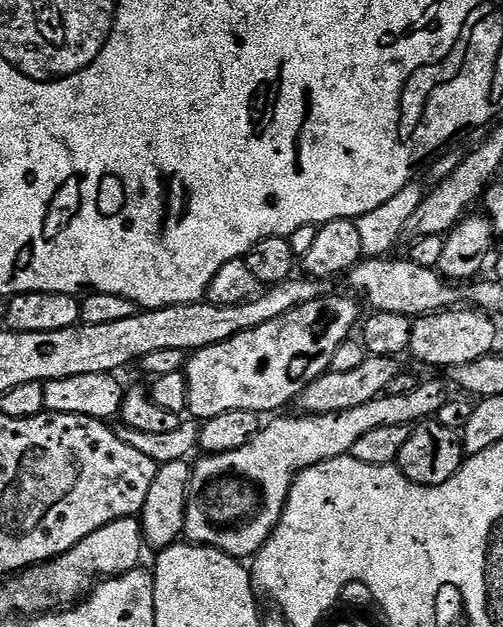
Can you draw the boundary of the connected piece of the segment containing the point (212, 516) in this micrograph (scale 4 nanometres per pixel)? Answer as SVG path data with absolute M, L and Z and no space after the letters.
M421 380L415 387L414 391L406 391L406 395L385 395L382 397L375 397L370 403L362 403L362 407L350 407L341 413L304 413L300 417L280 417L284 415L276 415L271 418L272 421L263 426L258 435L254 435L254 439L250 439L250 443L246 443L246 447L238 447L238 451L226 451L225 453L209 453L201 456L201 461L197 465L191 466L192 478L188 480L188 502L186 503L186 511L184 512L184 531L183 536L187 538L191 544L194 545L209 545L211 549L222 551L226 555L237 559L255 558L256 554L260 552L260 548L266 544L270 539L270 535L274 531L274 527L278 527L278 523L282 519L282 511L288 502L288 492L294 483L296 476L304 469L314 467L323 461L329 461L335 457L343 457L351 454L354 443L358 443L358 439L362 439L362 435L367 435L370 431L375 431L378 427L402 427L403 425L412 427L422 421L435 418L446 400L444 394L444 385L440 381L424 381Z

